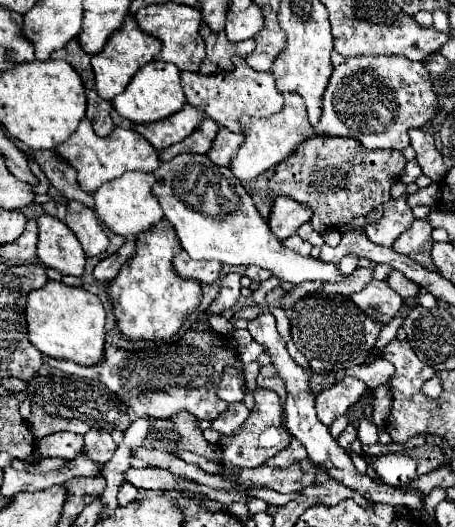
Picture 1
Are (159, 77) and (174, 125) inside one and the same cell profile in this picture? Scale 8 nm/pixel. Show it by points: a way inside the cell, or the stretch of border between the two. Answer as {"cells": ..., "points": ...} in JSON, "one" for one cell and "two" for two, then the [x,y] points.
{"cells":"two","points":[[132,125],[152,124],[153,122],[164,120],[176,114],[186,103]]}

